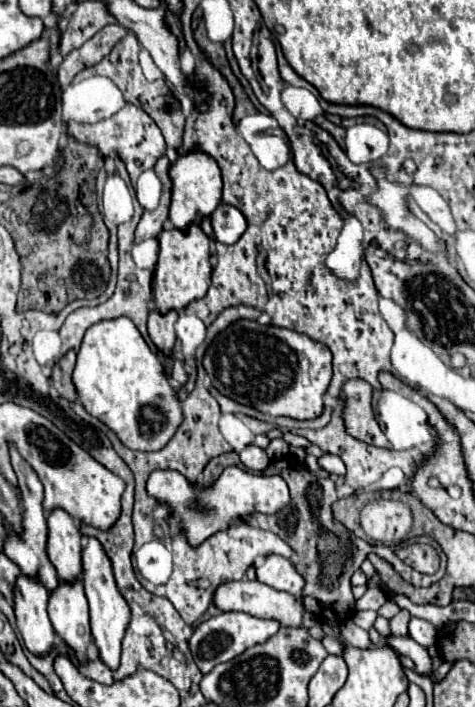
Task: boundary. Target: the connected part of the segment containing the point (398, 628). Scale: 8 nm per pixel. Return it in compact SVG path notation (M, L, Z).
M401 609L393 619L391 619L391 633L393 635L407 635L407 625L409 625L409 611Z

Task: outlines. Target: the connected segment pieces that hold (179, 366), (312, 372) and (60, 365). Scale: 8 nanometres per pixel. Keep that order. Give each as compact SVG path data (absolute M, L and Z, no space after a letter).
M175 359L173 371L171 371L171 383L173 383L175 389L179 389L181 385L185 385L185 381L187 381L187 373L185 373L185 369L183 369L183 361Z
M235 321L225 331L221 331L207 349L203 367L211 377L211 385L221 395L241 405L251 405L269 415L285 415L297 419L315 419L321 415L323 395L331 381L331 353L325 349L325 345L311 341L303 333L273 325L259 325L257 321Z
M67 351L53 367L53 375L51 375L51 381L57 389L57 393L67 399L67 401L75 401L77 399L77 391L73 387L73 381L71 381L71 373L75 369L75 351Z

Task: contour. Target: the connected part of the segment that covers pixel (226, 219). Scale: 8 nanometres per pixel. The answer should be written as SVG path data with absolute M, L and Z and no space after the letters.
M221 203L211 215L211 225L213 225L215 239L219 243L231 245L231 243L237 241L237 237L241 237L241 233L245 231L247 221L237 207Z

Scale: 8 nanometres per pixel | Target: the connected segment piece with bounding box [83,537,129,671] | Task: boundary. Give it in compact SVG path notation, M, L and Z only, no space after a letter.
M89 539L87 547L83 549L83 585L85 585L85 595L89 601L89 613L91 613L91 631L93 631L93 641L99 649L101 661L111 669L117 671L119 659L121 659L121 641L125 635L125 629L129 625L129 605L121 597L115 581L113 581L113 571L111 571L111 561L105 555L101 543L97 539Z

